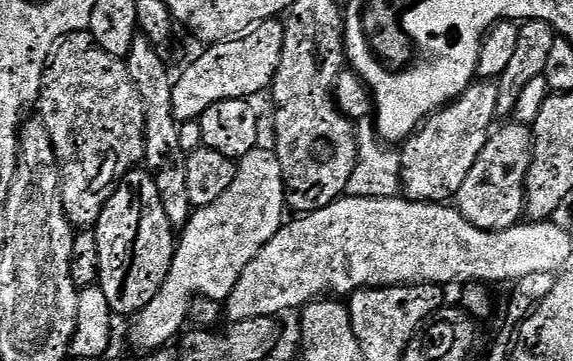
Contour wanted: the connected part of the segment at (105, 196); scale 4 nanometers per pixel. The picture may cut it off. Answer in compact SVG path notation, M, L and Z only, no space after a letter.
M86 30L68 36L58 44L45 75L40 80L41 86L40 118L46 124L54 143L54 152L58 155L62 177L62 204L65 206L66 216L75 227L93 227L119 181L131 169L143 163L146 154L144 102L128 74L125 59L108 54L108 50L101 48Z

